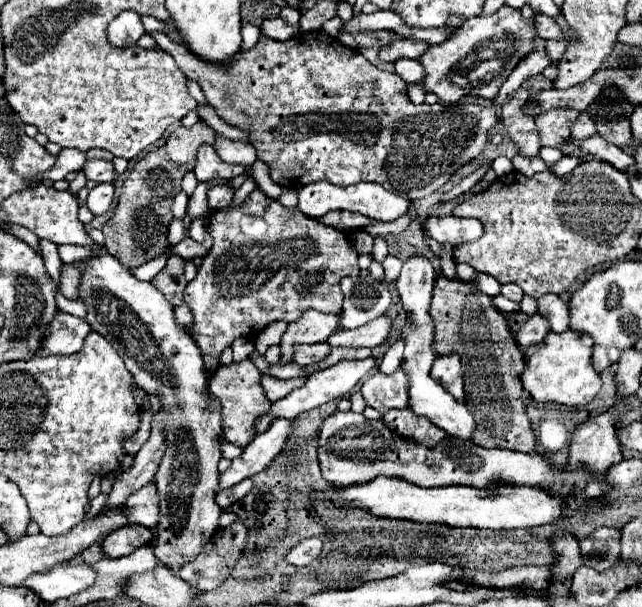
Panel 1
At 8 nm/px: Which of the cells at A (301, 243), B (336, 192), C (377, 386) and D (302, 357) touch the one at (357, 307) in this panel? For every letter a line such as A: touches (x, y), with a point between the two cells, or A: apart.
A: touches (341, 289)
B: apart
C: apart
D: apart

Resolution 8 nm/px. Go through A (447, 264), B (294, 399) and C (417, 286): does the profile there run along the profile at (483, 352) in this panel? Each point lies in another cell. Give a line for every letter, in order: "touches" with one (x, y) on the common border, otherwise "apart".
A: touches (448, 278)
B: apart
C: touches (431, 317)

